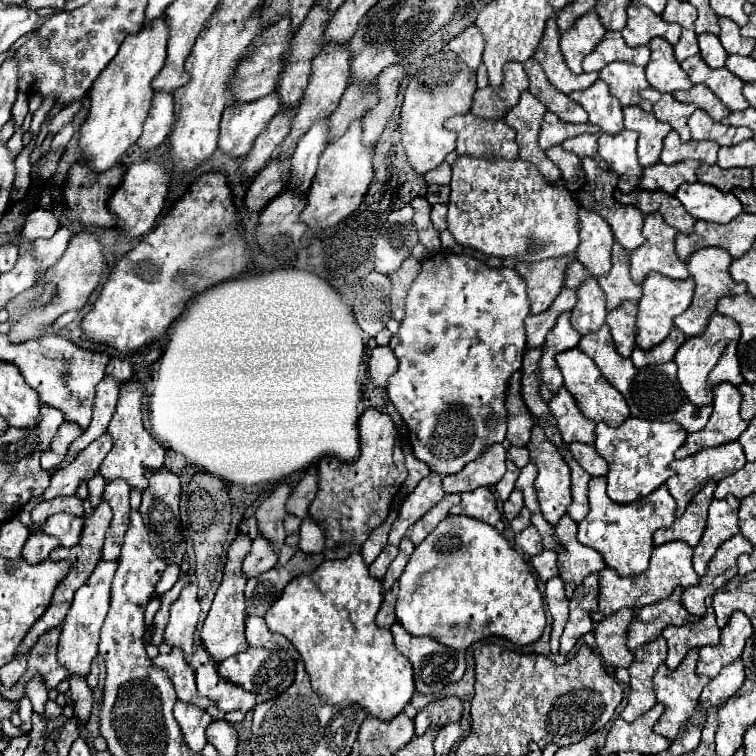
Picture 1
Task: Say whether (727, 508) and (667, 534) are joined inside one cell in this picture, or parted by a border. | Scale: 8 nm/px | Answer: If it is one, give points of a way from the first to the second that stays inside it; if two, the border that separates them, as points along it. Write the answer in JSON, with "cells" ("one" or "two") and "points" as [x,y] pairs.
{"cells":"two","points":[[693,547],[697,546],[697,544],[701,541],[701,538],[703,537],[708,520],[708,509],[710,508],[711,502],[714,500],[714,498]]}

